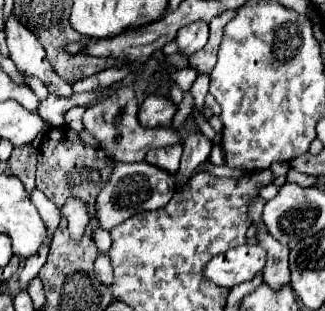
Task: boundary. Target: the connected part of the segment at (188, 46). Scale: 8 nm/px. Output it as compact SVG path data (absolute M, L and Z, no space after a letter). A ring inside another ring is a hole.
M193 22L189 26L183 26L177 32L177 46L179 46L179 54L183 54L185 58L189 58L191 54L199 52L209 38L209 26L207 22Z

